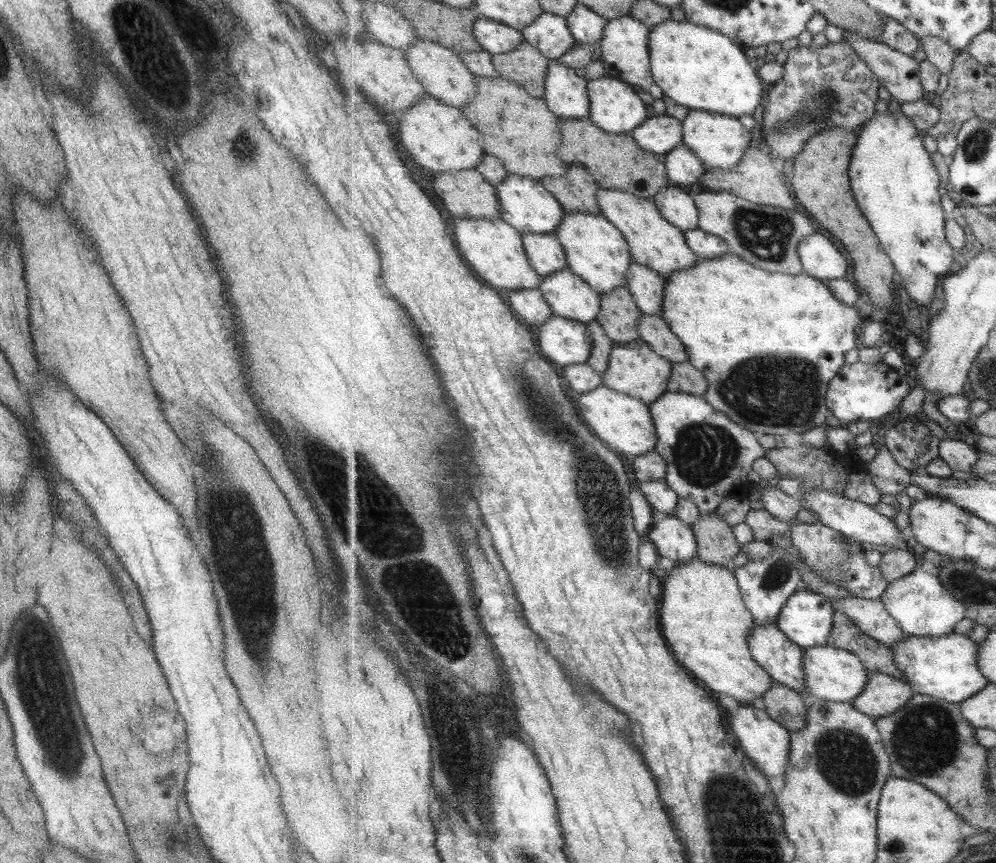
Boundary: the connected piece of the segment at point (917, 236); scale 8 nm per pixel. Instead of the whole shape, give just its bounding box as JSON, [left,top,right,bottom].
[850,112,956,304]

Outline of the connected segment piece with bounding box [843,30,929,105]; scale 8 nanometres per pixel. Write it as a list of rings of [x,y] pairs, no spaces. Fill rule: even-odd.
[[[844,30],[843,40],[847,41],[853,47],[853,51],[869,65],[869,68],[880,78],[883,86],[887,88],[891,96],[900,105],[911,104],[917,102],[916,100],[929,98],[921,82],[920,62],[914,60],[911,55],[893,49],[887,46],[887,44],[867,40],[865,36],[861,36],[857,32]]]

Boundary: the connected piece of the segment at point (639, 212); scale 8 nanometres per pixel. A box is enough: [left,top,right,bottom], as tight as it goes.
[597,186,701,278]

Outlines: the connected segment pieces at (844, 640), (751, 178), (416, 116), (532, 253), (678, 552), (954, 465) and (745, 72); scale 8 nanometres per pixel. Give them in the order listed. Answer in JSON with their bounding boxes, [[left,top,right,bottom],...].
[[827,611,905,680],[699,144,797,210],[399,93,486,173],[522,233,568,276],[648,516,698,565],[940,438,980,472],[651,18,765,117]]

